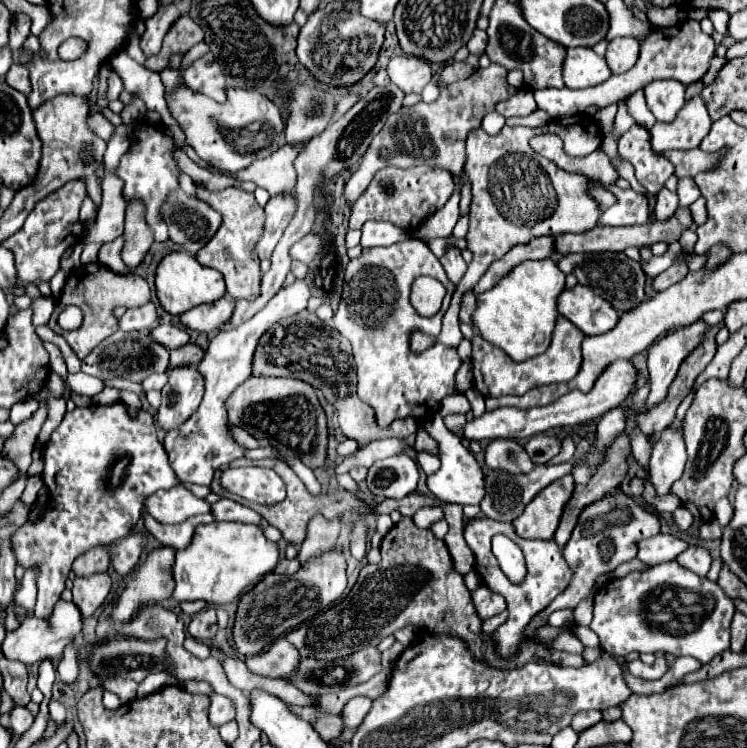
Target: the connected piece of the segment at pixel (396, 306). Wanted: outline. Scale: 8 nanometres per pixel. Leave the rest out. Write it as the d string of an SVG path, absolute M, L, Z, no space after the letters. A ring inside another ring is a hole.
M421 239L363 249L361 257L349 261L343 297L333 321L335 329L349 339L353 347L353 359L357 365L357 395L363 403L375 409L377 423L381 427L387 427L393 419L405 417L415 417L423 423L437 413L445 395L457 391L455 373L461 359L453 347L435 343L435 347L425 349L423 353L413 353L409 349L409 337L413 331L423 331L433 337L439 335L453 291L455 285L447 279L443 265ZM421 275L439 279L447 289L443 307L433 317L421 317L409 301L411 285Z

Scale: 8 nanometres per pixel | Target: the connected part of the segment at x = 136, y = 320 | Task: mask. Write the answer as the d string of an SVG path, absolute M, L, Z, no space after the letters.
M149 301L137 309L125 311L125 315L119 321L119 327L121 331L143 331L143 329L151 329L155 321L157 321L157 309Z

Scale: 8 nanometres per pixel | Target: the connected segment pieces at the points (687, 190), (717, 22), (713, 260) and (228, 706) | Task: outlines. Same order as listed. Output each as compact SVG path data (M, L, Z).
M689 177L679 179L677 195L679 195L679 207L689 207L691 203L695 203L699 199L699 187Z
M713 9L713 11L709 11L709 17L711 17L713 25L715 25L715 31L717 31L719 35L725 35L725 33L727 33L729 13L727 13L727 11L721 11L721 9Z
M717 245L717 247L713 247L713 249L709 251L709 261L707 261L707 269L721 265L721 263L723 263L723 261L727 261L729 257L731 257L731 251L729 251L727 247L723 247L723 245Z
M213 693L211 697L211 707L209 707L209 719L215 727L221 727L223 723L235 719L235 703L229 697Z

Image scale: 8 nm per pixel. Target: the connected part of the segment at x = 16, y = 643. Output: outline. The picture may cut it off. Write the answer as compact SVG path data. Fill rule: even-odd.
M57 601L57 607L53 607L53 615L49 619L37 619L27 617L15 631L9 631L5 637L5 657L17 659L23 663L37 663L39 659L61 659L65 647L83 633L83 617L79 607L73 601Z

